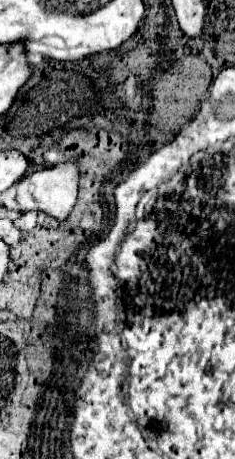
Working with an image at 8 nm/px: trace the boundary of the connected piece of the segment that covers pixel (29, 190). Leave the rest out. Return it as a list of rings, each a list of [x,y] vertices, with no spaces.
[[[60,163],[60,165],[48,167],[48,169],[40,169],[40,171],[28,173],[20,181],[20,189],[18,189],[16,201],[18,201],[22,211],[36,209],[36,211],[42,211],[42,213],[52,215],[52,217],[62,221],[72,213],[72,209],[74,209],[74,205],[78,201],[78,183],[80,183],[78,165],[76,163]]]

